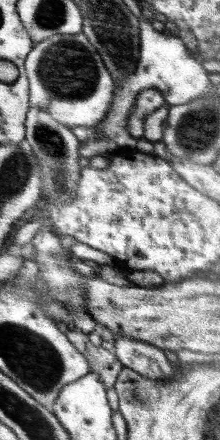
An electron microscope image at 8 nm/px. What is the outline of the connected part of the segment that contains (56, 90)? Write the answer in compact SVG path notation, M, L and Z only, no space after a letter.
M82 31L75 35L54 35L35 43L25 60L25 72L29 80L29 106L47 110L54 120L69 129L75 126L93 127L100 123L113 104L113 94L118 90L113 76Z

